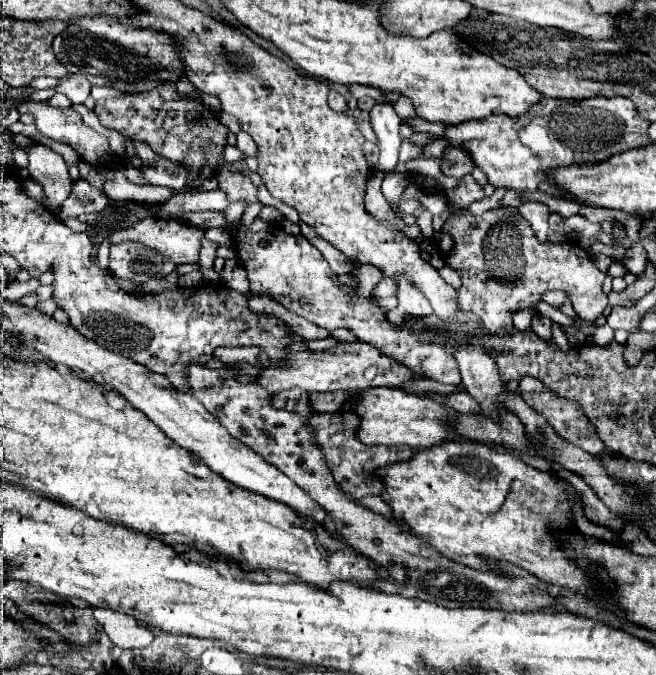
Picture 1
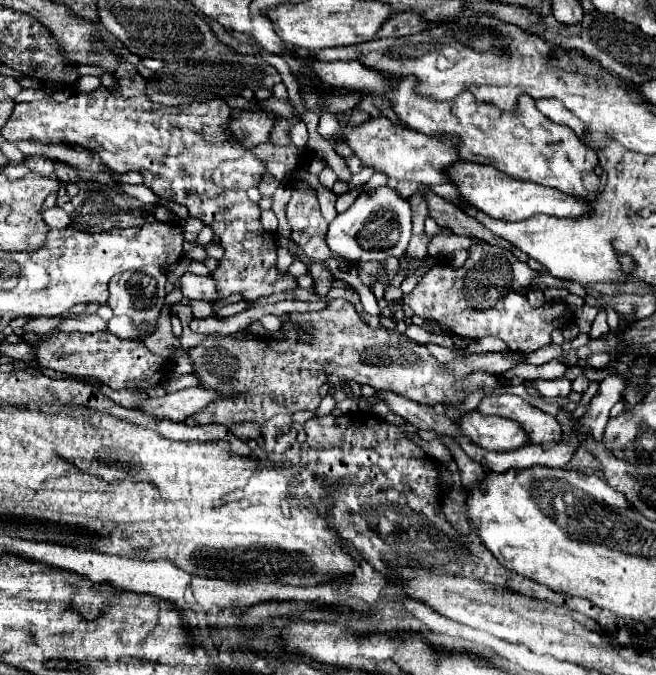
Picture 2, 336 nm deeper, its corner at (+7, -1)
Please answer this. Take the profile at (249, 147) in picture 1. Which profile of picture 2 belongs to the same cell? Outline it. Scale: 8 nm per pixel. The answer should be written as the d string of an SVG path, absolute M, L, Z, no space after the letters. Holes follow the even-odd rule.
M265 175L265 177L261 179L261 183L259 183L259 193L261 193L261 197L271 197L279 185L281 185L281 183L279 183L275 177Z

